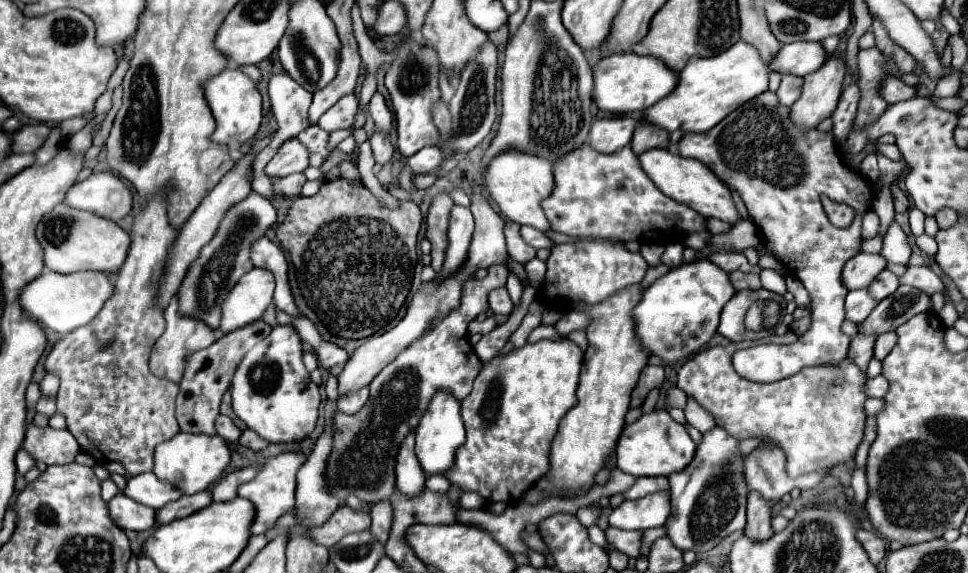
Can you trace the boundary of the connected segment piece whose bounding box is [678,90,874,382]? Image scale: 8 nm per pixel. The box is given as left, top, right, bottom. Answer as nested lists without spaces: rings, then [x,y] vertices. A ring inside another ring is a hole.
[[[766,90],[748,100],[720,124],[704,134],[686,134],[678,152],[706,164],[730,188],[742,196],[750,220],[760,228],[764,244],[808,290],[812,300],[812,324],[798,342],[790,346],[760,344],[734,354],[734,368],[742,378],[754,382],[776,382],[796,374],[810,364],[840,362],[848,354],[850,338],[842,334],[844,298],[848,288],[842,282],[844,264],[860,252],[860,224],[874,200],[874,188],[858,170],[844,164],[832,132],[800,128],[790,118],[790,108],[778,102],[776,92]],[[820,196],[842,204],[860,204],[848,228],[834,228],[822,208]]]

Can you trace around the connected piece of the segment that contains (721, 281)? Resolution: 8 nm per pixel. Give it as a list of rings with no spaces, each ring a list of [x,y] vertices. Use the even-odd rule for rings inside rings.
[[[698,260],[672,268],[668,274],[650,284],[638,306],[634,308],[636,332],[650,354],[660,356],[664,362],[674,362],[698,352],[714,334],[724,304],[736,290],[720,266],[710,260]]]

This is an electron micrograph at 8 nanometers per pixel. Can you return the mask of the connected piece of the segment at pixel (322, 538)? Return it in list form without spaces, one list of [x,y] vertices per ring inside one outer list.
[[[342,506],[332,514],[332,518],[324,526],[310,530],[310,536],[318,544],[324,544],[326,548],[330,548],[346,534],[368,530],[370,520],[372,520],[370,510],[352,510],[350,506]]]

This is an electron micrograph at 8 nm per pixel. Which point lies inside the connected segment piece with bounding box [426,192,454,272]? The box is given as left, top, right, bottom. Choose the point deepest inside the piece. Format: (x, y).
(437, 222)

